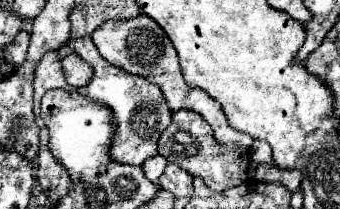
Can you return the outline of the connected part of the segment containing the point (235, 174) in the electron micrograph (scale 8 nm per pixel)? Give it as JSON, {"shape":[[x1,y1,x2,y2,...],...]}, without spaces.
{"shape":[[180,109,172,115,170,127,166,127,158,139,158,153,190,171,194,177,202,177,204,183,218,193,248,181,250,151,242,149,240,145,220,145,212,135,212,127,202,119,202,115,188,109]]}

